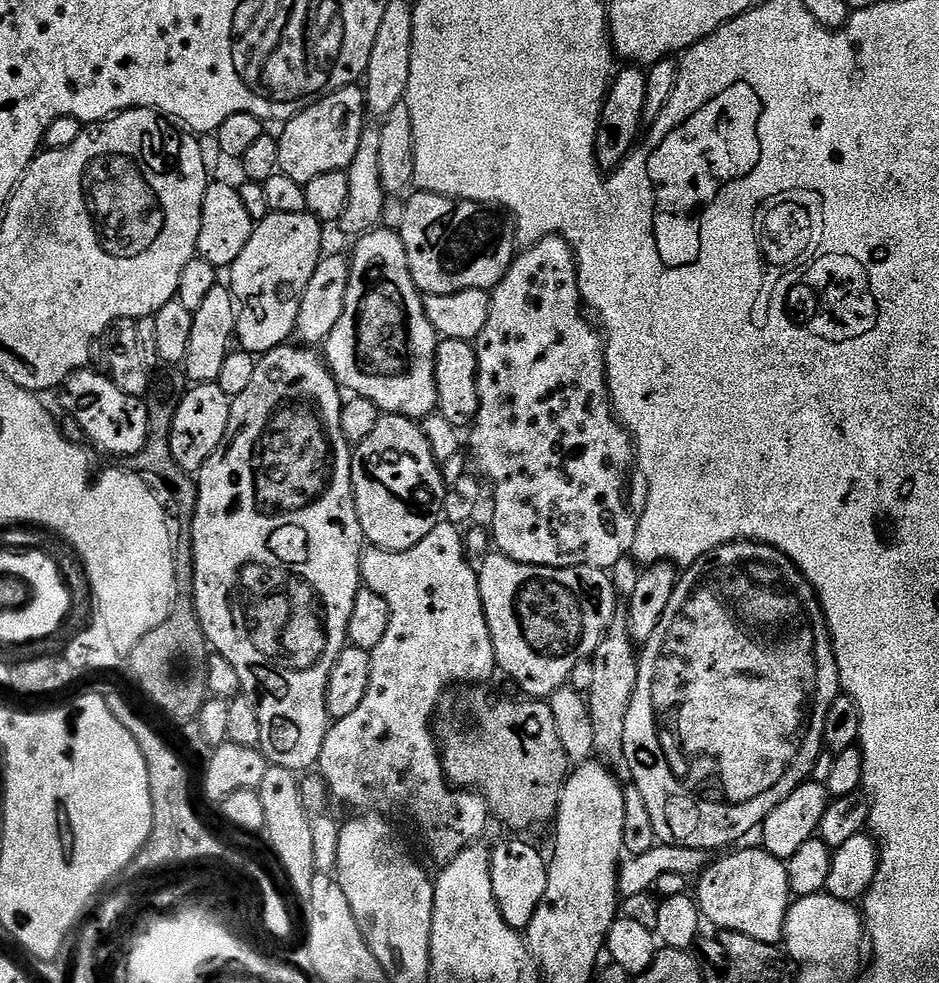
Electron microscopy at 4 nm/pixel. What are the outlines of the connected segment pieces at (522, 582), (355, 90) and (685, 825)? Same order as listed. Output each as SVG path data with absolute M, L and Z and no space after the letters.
M489 554L479 561L478 575L484 617L488 623L490 638L496 655L496 667L501 673L504 671L525 692L523 695L528 698L551 698L556 695L558 690L563 689L571 681L574 666L591 661L592 655L596 653L602 642L602 638L608 633L608 627L618 616L618 612L616 612L616 588L612 585L611 578L608 577L611 575L603 568L547 568L546 566L514 562L508 556Z
M363 87L339 88L337 92L321 96L317 104L312 104L306 110L302 110L283 125L284 133L279 133L278 136L280 145L279 171L283 172L285 176L294 178L294 182L306 185L314 178L318 178L318 174L347 170L354 162L355 154L358 153L359 140L366 127L364 116L366 117L366 105Z
M741 540L734 544L723 544L720 548L714 549L710 554L706 554L697 564L691 564L686 571L677 579L676 589L666 606L666 614L662 614L662 622L658 622L658 630L650 637L647 644L643 645L642 651L638 656L640 669L638 670L638 682L634 690L634 698L630 702L630 710L626 714L626 738L624 739L624 764L628 772L632 775L631 783L642 794L642 802L646 804L646 810L650 814L650 822L654 826L654 834L657 841L662 844L673 844L683 848L702 848L713 850L712 848L724 848L736 846L743 836L748 836L752 831L759 829L763 825L766 817L776 809L784 799L795 790L800 784L809 779L812 767L816 764L820 752L824 748L824 723L826 722L826 710L836 701L837 696L841 695L840 675L836 665L836 655L832 649L832 637L828 634L828 624L824 620L824 611L820 609L820 599L816 596L816 591L808 585L808 580L782 554L778 549L773 548L770 544L757 544L750 540Z

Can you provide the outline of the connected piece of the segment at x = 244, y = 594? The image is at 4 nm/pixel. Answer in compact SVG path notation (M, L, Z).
M285 346L275 348L272 352L263 353L256 361L256 369L254 370L254 379L250 381L250 386L246 386L246 390L242 390L242 394L238 394L232 400L232 409L230 410L230 422L226 434L222 438L222 442L218 446L218 450L214 450L214 454L210 454L210 458L200 468L198 473L198 491L194 501L196 513L192 516L192 533L190 539L192 541L192 557L194 558L194 566L196 567L196 587L194 589L194 615L199 623L200 629L204 631L204 639L209 645L212 644L215 651L222 658L226 658L226 662L230 662L230 666L234 666L235 672L238 674L238 683L240 684L241 693L250 701L256 708L258 714L258 730L260 731L259 749L264 753L269 765L278 768L288 768L297 774L303 773L303 768L308 768L317 763L322 750L322 742L326 738L330 727L328 719L328 711L326 710L326 682L330 680L330 670L334 670L334 662L338 662L338 654L348 644L348 622L350 614L354 608L354 598L362 587L360 578L360 558L366 547L364 539L364 531L358 522L358 510L356 509L356 499L352 493L352 453L348 439L342 434L342 410L344 409L345 397L340 396L342 393L341 385L336 383L332 377L332 371L328 369L327 363L319 355L315 356L315 351L309 350L304 346Z

